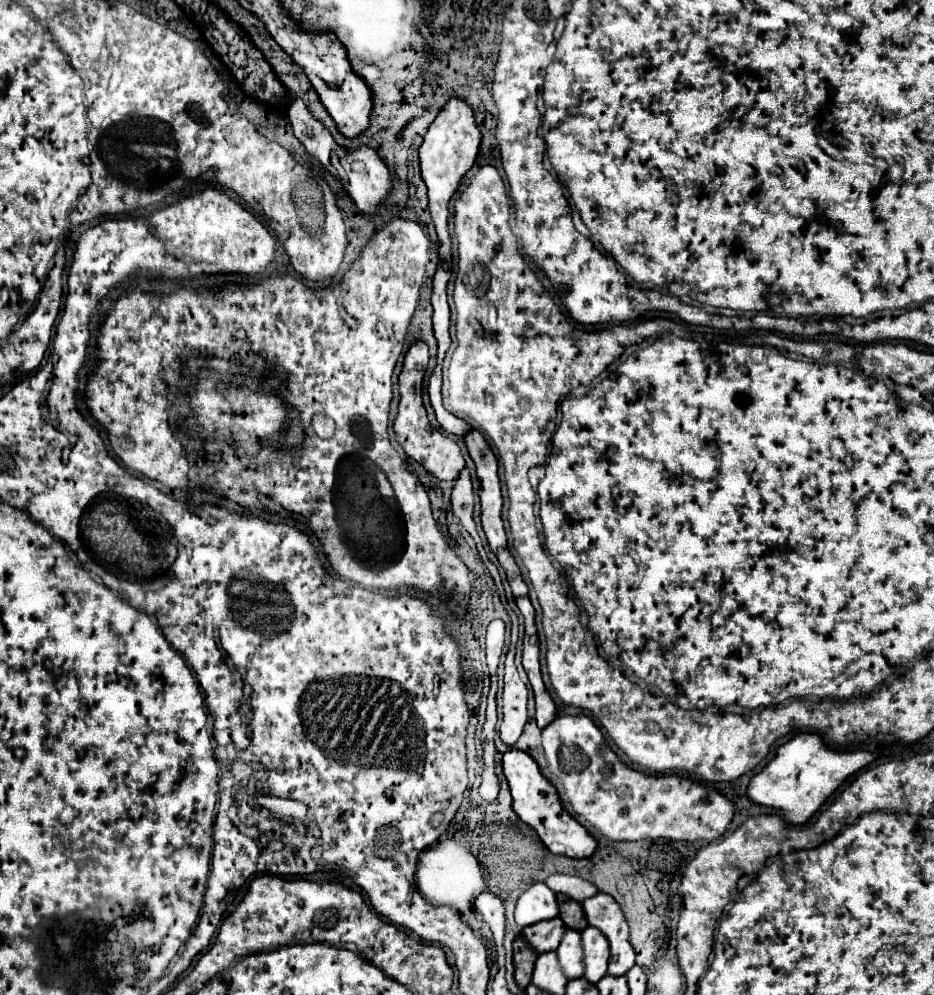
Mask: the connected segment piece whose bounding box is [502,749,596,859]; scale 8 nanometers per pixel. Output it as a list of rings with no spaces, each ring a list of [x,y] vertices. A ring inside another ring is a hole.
[[[518,749],[506,751],[502,757],[502,767],[504,767],[504,775],[506,775],[508,785],[510,785],[510,793],[512,793],[512,801],[514,801],[512,803],[514,813],[538,833],[542,843],[554,855],[566,855],[566,857],[582,859],[582,857],[588,857],[594,853],[596,841],[590,837],[590,833],[576,819],[572,819],[568,815],[568,811],[564,811],[554,785],[540,773],[536,761],[528,753],[518,751]]]

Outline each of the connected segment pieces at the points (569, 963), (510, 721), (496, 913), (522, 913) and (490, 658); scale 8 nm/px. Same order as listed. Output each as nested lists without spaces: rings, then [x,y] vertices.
[[[566,929],[560,947],[556,949],[558,961],[562,971],[566,973],[566,979],[580,979],[582,977],[582,943],[580,933],[574,929]]]
[[[514,645],[506,655],[506,669],[504,669],[504,695],[502,695],[502,725],[500,725],[500,739],[506,745],[514,745],[524,729],[528,719],[526,715],[526,697],[528,689],[522,683],[516,665],[514,665]]]
[[[482,893],[476,899],[476,909],[480,911],[484,923],[488,923],[488,927],[492,929],[494,943],[502,945],[502,939],[504,939],[504,905],[502,905],[502,901],[492,893]]]
[[[534,883],[528,891],[524,891],[516,903],[516,923],[520,929],[534,925],[538,921],[548,921],[558,915],[556,895],[544,885]]]
[[[500,619],[492,621],[486,631],[486,661],[490,667],[490,699],[494,699],[496,691],[496,669],[500,661],[500,653],[504,647],[504,623]]]

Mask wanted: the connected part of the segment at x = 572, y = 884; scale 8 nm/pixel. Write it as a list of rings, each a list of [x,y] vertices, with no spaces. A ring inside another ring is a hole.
[[[550,875],[546,879],[546,885],[554,893],[564,893],[564,895],[568,895],[574,901],[580,901],[580,903],[598,893],[598,889],[592,883],[588,883],[588,881],[580,879],[580,877],[572,877],[572,875]],[[582,891],[588,891],[588,893],[582,893]]]

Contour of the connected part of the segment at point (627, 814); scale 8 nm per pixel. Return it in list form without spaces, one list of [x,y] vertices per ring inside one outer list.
[[[586,715],[556,717],[542,731],[542,747],[548,769],[562,781],[576,815],[594,825],[610,841],[658,837],[676,841],[714,841],[726,831],[734,815],[732,803],[714,789],[676,775],[656,777],[626,767]]]

